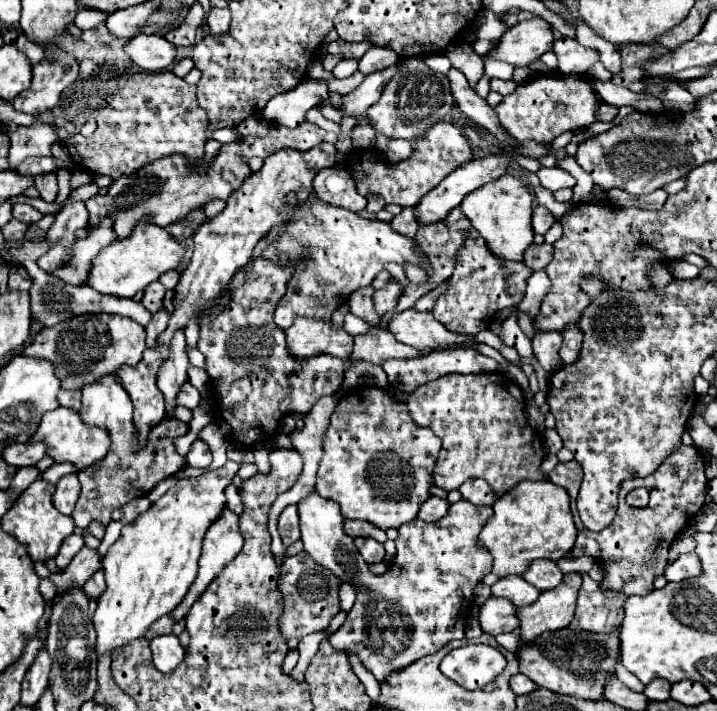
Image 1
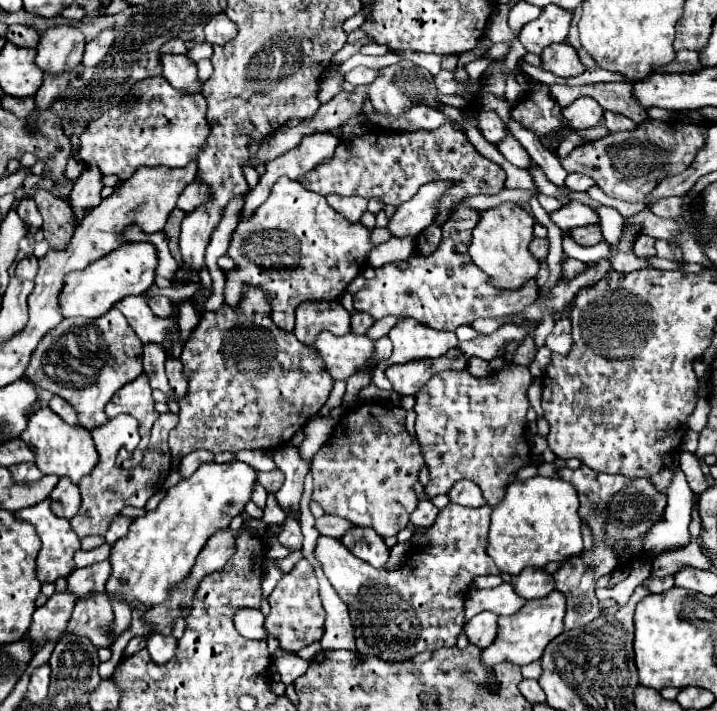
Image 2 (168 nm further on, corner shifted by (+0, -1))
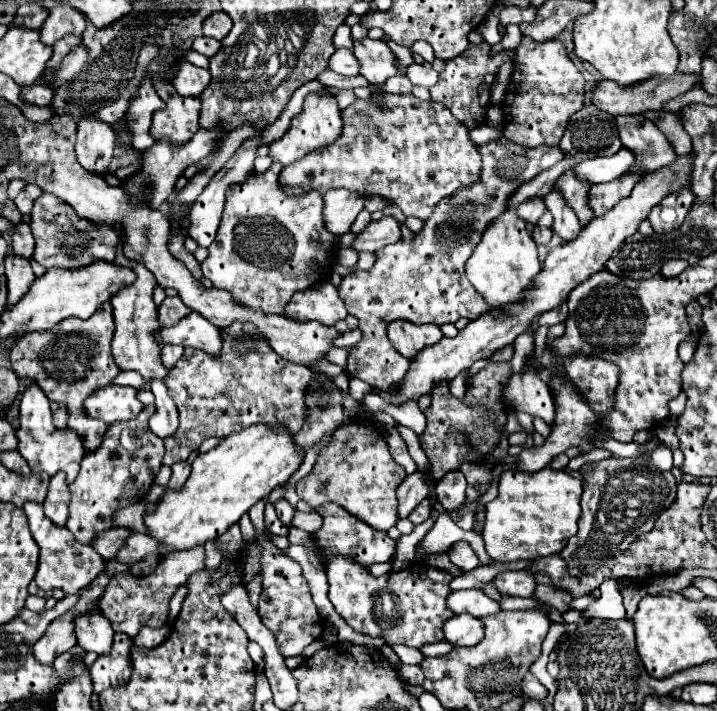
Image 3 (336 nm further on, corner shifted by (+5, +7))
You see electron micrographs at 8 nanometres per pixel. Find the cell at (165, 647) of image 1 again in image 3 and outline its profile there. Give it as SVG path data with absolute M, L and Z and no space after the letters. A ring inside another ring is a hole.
M163 625L159 629L141 629L141 633L137 633L137 637L133 639L133 643L137 647L147 647L147 649L153 649L153 647L159 647L167 637L169 637L169 627Z

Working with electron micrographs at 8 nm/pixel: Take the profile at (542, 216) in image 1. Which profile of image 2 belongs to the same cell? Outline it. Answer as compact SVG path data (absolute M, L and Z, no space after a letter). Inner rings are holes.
M572 201L572 203L564 205L562 209L550 213L550 219L552 219L562 231L574 229L574 227L582 227L582 225L598 223L598 215L596 215L588 205L582 205L582 203L578 203L578 201Z

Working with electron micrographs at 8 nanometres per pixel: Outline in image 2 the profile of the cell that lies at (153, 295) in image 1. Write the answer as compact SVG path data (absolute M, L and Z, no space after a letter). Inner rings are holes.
M150 297L150 299L148 299L148 305L150 305L150 309L152 309L158 317L168 317L168 315L170 315L170 309L172 309L168 297Z

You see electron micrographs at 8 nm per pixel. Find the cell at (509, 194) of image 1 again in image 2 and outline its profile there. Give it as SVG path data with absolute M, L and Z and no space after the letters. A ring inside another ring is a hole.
M502 203L480 213L480 221L474 227L470 257L486 275L492 277L492 285L502 289L518 289L518 285L524 285L526 279L536 277L540 263L528 251L528 245L534 239L532 227L534 217L526 209L512 203Z

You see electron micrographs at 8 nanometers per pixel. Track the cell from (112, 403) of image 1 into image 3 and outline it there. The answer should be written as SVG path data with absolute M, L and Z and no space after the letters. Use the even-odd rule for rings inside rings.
M153 405L143 407L135 421L113 423L105 433L101 447L83 457L81 471L71 483L71 505L65 525L79 543L91 545L99 531L113 527L113 515L119 509L141 501L149 493L163 457L163 441L153 437L147 427L151 413Z

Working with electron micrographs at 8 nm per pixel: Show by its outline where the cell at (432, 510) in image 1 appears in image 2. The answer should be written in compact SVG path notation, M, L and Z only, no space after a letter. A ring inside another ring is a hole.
M420 501L418 503L418 509L412 513L412 517L410 517L410 523L412 525L418 525L418 527L430 527L432 523L434 523L434 519L438 517L438 509L430 503L430 501Z

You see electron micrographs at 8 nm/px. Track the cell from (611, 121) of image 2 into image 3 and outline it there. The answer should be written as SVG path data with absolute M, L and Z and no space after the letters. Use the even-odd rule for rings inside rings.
M647 115L617 117L617 127L621 143L637 155L639 167L647 173L655 173L657 169L667 167L669 159L675 159L671 143Z

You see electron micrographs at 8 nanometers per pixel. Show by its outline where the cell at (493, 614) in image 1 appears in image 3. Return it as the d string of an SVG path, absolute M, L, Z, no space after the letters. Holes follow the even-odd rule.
M451 617L449 621L445 621L443 625L443 635L445 641L451 643L453 647L473 647L481 641L483 637L483 625L481 619L473 619L473 617Z

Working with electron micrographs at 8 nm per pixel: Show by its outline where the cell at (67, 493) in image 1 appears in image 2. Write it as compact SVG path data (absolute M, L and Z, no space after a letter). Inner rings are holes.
M62 477L58 481L58 485L54 487L54 491L50 493L50 499L52 499L50 501L52 511L58 517L70 519L80 509L80 489L72 481L66 481L66 477Z

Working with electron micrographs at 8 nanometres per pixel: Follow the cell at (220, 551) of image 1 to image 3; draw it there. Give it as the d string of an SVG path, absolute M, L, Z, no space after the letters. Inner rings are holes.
M199 545L197 549L169 553L165 559L159 561L155 571L145 577L135 577L131 571L117 573L105 589L105 595L101 599L101 613L111 621L115 631L127 633L129 637L135 637L139 629L145 625L147 627L165 625L169 615L169 599L173 597L179 585L183 585L195 571L203 569L203 561L205 561L205 551Z

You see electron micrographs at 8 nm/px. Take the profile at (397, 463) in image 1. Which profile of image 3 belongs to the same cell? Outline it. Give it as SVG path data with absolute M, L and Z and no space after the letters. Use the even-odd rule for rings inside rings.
M355 421L349 425L343 425L335 431L333 441L329 447L325 447L313 467L313 473L317 473L317 477L303 477L297 483L297 495L307 501L311 507L323 505L323 503L339 503L345 511L349 511L353 517L357 517L359 521L365 521L369 527L377 529L377 531L389 531L395 523L397 523L397 485L405 479L405 469L401 465L397 465L391 455L389 455L389 447L383 439L383 435L367 421Z

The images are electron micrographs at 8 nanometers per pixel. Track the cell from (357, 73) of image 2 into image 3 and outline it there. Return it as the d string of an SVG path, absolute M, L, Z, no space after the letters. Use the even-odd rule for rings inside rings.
M337 49L331 55L329 67L335 73L341 73L341 75L357 75L359 73L359 61L355 59L355 55L353 55L351 49Z

